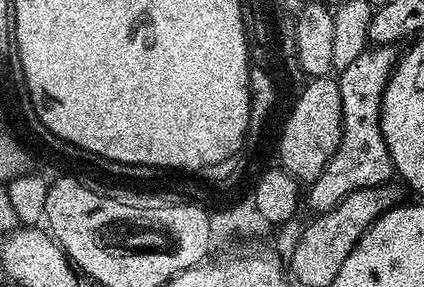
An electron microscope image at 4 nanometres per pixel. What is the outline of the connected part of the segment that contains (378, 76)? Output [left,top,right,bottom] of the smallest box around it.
[305,45,397,213]

